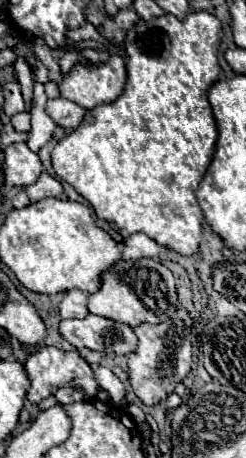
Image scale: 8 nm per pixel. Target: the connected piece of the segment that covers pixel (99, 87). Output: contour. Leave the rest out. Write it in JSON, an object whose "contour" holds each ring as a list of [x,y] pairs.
{"contour":[[[111,55],[111,59],[99,67],[93,67],[89,63],[75,63],[67,75],[63,75],[61,81],[53,83],[49,81],[45,91],[49,97],[65,97],[85,109],[93,109],[101,103],[111,103],[115,101],[121,93],[123,93],[123,87],[125,87],[125,79],[127,79],[127,73],[125,73],[125,61],[119,57],[119,55]]]}

